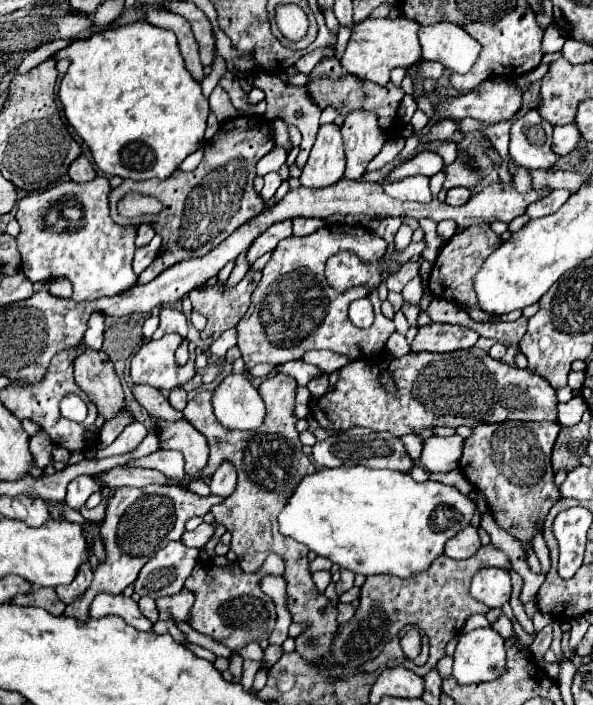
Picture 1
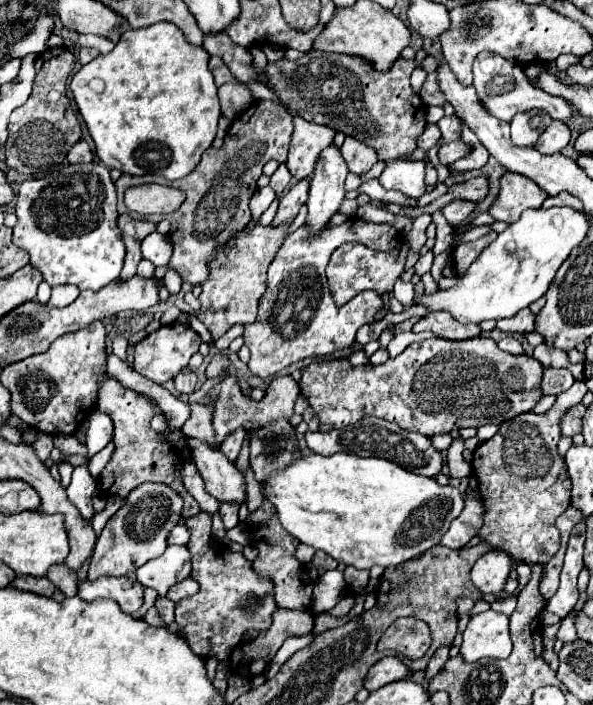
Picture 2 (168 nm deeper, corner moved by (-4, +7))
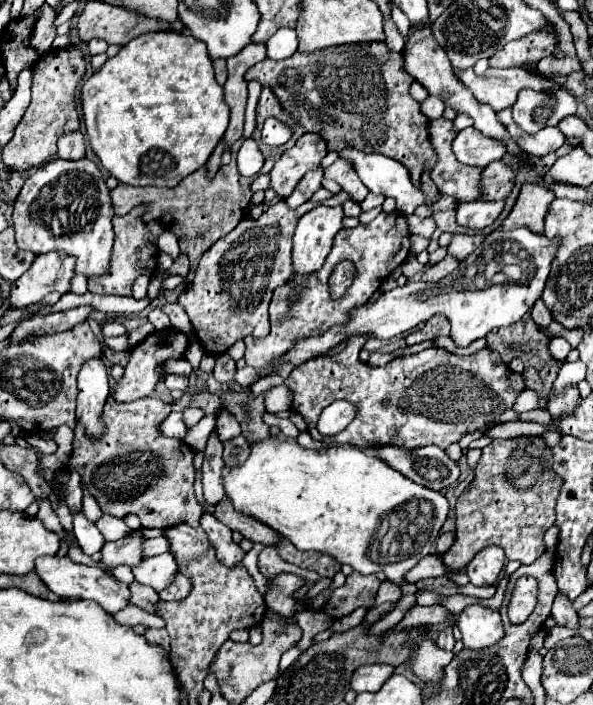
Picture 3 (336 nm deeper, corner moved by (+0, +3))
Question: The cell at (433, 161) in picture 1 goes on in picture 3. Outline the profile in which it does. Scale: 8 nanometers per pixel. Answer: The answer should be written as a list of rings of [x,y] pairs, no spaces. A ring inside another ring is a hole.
[[[467,127],[459,131],[453,141],[453,153],[463,165],[471,167],[487,167],[493,161],[499,161],[507,155],[505,143],[497,143],[497,139],[489,139],[481,135],[475,127]]]

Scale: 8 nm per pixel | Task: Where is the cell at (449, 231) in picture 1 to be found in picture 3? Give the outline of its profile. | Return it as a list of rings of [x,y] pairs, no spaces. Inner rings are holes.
[[[471,201],[471,203],[461,203],[457,209],[457,223],[469,229],[485,229],[491,227],[493,221],[499,217],[503,211],[505,201]]]

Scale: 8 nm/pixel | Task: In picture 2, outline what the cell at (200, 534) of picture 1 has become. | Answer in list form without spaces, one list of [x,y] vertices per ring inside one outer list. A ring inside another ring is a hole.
[[[177,525],[171,533],[169,533],[169,539],[167,539],[169,543],[173,543],[173,545],[187,545],[187,541],[189,541],[189,529],[185,527],[185,525]]]

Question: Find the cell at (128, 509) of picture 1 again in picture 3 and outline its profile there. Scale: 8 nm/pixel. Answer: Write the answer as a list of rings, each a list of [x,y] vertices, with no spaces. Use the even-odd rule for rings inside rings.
[[[135,533],[131,537],[125,537],[125,539],[119,539],[119,541],[113,541],[113,543],[105,543],[103,549],[101,549],[103,563],[109,569],[113,569],[117,565],[135,567],[143,559],[141,543],[143,543],[143,537],[139,533]]]

